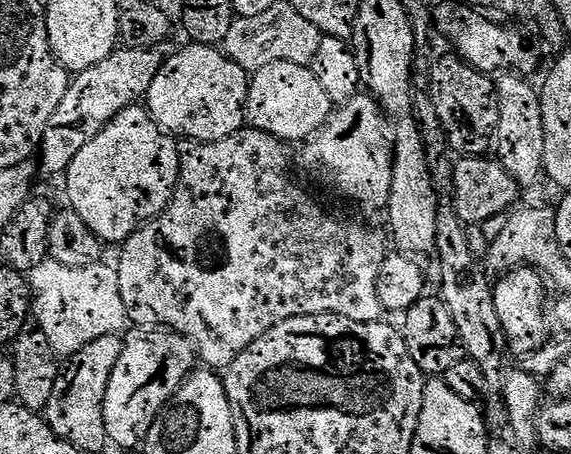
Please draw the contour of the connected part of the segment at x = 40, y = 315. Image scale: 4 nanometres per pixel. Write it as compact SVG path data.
M49 258L34 266L27 277L32 288L31 315L35 325L46 334L57 358L70 358L90 346L90 342L98 342L98 338L125 331L124 324L129 323L129 318L122 302L120 279L116 268L108 262L75 268Z

